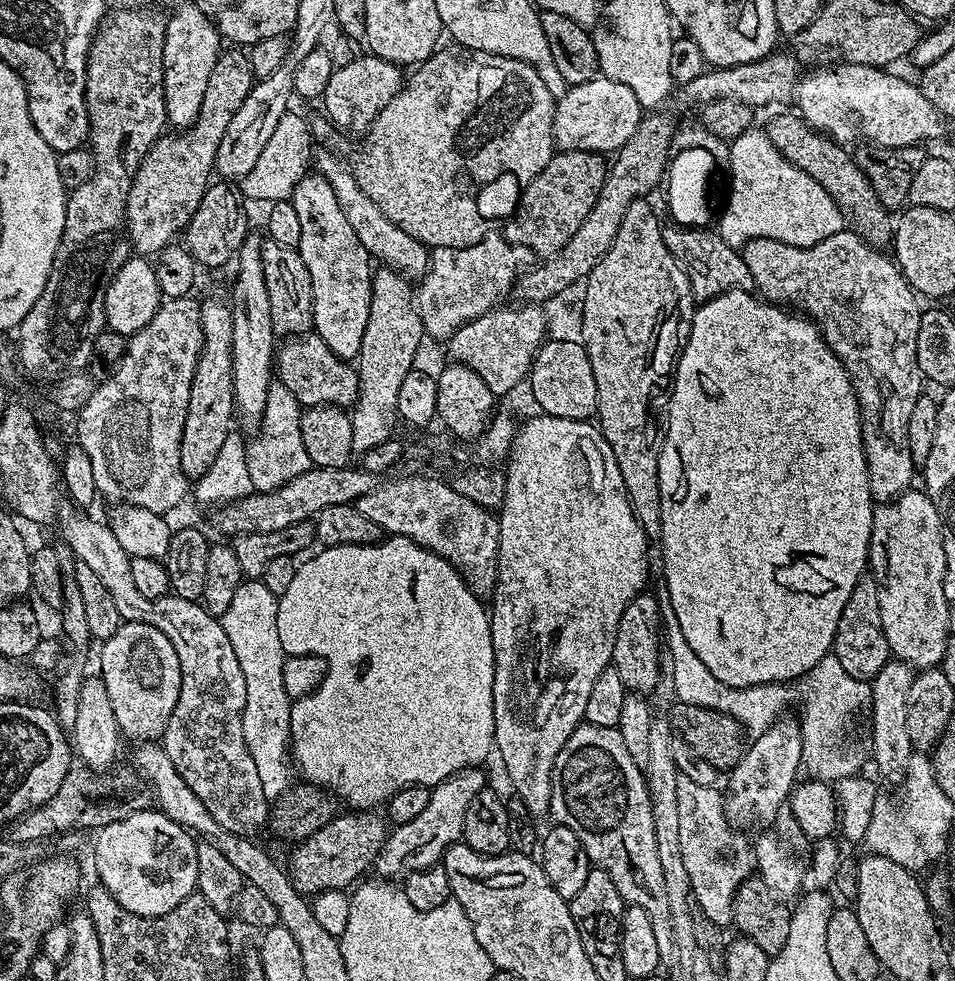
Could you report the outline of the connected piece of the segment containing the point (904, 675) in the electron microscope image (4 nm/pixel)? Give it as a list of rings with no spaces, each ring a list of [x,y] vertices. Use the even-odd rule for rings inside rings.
[[[895,658],[889,659],[882,670],[872,681],[872,748],[870,744],[870,760],[876,763],[876,768],[889,780],[899,785],[904,779],[904,771],[913,754],[909,731],[906,730],[906,704],[910,693],[914,669]]]

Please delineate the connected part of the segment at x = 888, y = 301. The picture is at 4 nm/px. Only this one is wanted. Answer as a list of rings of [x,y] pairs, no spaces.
[[[853,230],[830,234],[830,238],[809,248],[758,238],[745,244],[742,249],[755,291],[760,291],[757,293],[771,303],[803,313],[819,328],[824,341],[828,343],[828,349],[840,359],[842,366],[848,371],[860,403],[868,481],[876,504],[887,504],[888,501],[895,500],[913,487],[912,479],[915,476],[917,479],[918,465],[913,462],[910,454],[910,413],[914,410],[914,402],[918,402],[922,394],[922,377],[916,361],[921,301],[897,267],[896,260],[887,260],[884,254],[881,249],[867,244]]]

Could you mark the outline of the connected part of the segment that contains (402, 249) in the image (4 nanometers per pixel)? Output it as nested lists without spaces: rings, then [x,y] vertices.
[[[320,156],[316,160],[315,171],[330,182],[334,198],[338,198],[338,206],[342,206],[342,214],[346,214],[346,222],[350,222],[354,234],[358,234],[358,242],[366,246],[373,261],[401,272],[412,282],[419,281],[427,274],[430,255],[428,245],[418,242],[418,238],[410,238],[406,230],[394,226],[394,222],[390,222],[390,218],[386,218],[386,214],[382,214],[382,210],[378,210],[378,206],[374,206],[374,202],[370,202],[366,194],[362,194],[347,163],[339,164],[332,156]]]

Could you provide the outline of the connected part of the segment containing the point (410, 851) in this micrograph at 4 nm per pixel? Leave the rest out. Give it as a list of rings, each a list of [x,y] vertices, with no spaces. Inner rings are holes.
[[[480,766],[464,768],[459,774],[443,780],[432,788],[432,797],[426,810],[414,818],[414,822],[395,825],[389,831],[388,840],[376,859],[375,871],[384,878],[403,878],[409,872],[417,872],[423,868],[439,865],[445,852],[463,837],[466,822],[466,806],[486,786],[485,769]],[[397,876],[397,877],[396,877]]]

